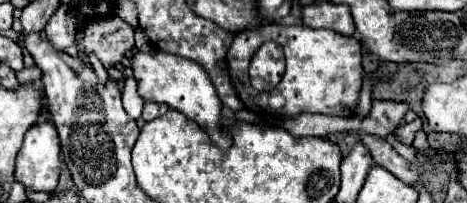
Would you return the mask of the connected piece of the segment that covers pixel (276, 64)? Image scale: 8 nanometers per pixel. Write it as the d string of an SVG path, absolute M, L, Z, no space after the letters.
M267 40L261 44L261 48L253 54L249 74L251 74L251 84L257 90L273 90L277 82L281 80L281 74L285 72L285 58L281 46L277 42Z

